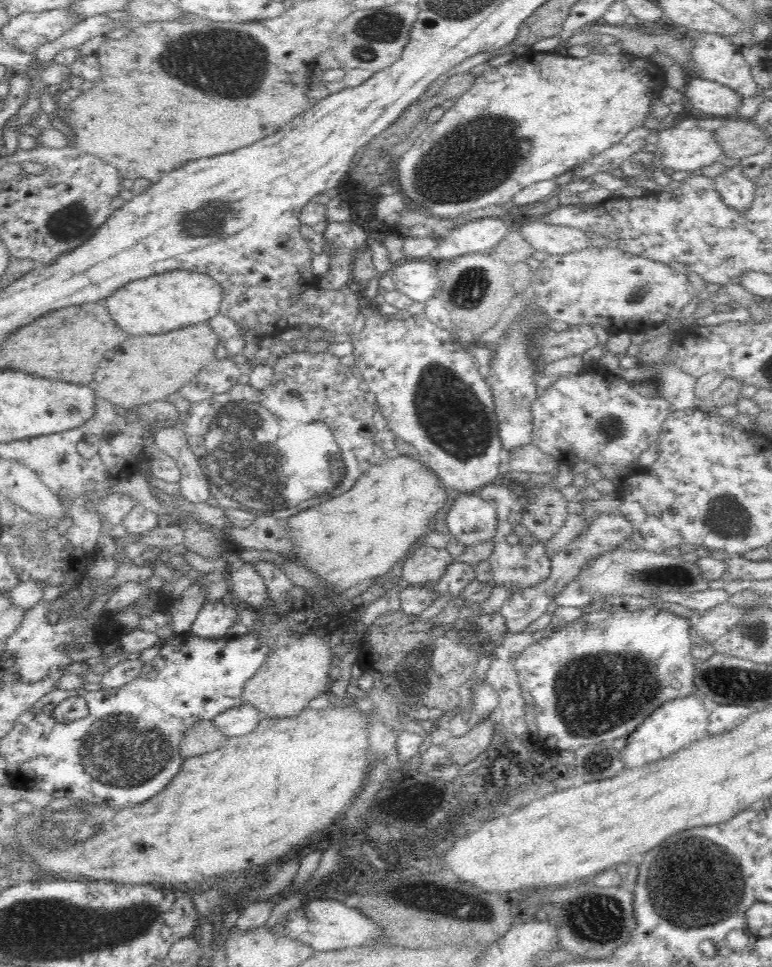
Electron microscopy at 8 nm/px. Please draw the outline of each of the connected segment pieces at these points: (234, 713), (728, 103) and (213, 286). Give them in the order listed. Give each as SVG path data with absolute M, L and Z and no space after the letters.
M243 703L241 706L221 712L214 718L213 723L226 737L238 737L254 730L258 718L262 718L262 715L257 708L250 703Z
M698 76L688 78L684 97L689 108L720 118L738 114L742 105L742 97L730 87Z
M176 270L126 284L106 300L106 308L122 330L126 330L132 336L144 336L206 322L219 314L222 297L220 285L211 276Z

